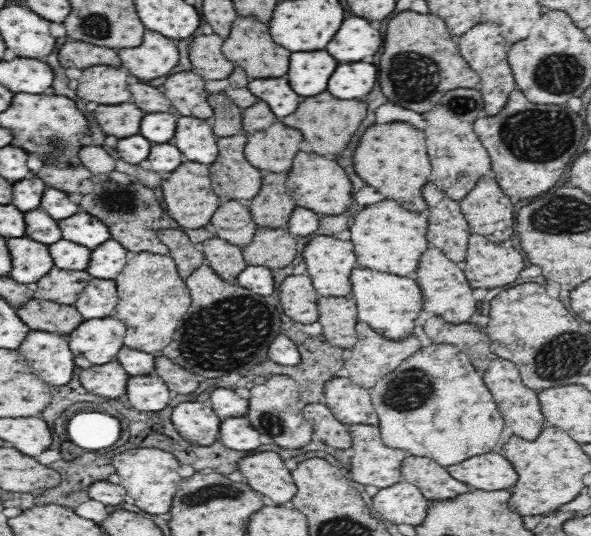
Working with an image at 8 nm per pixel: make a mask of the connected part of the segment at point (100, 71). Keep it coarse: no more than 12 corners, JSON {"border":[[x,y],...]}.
{"border":[[108,66],[86,68],[76,92],[98,104],[130,100],[128,76]]}

